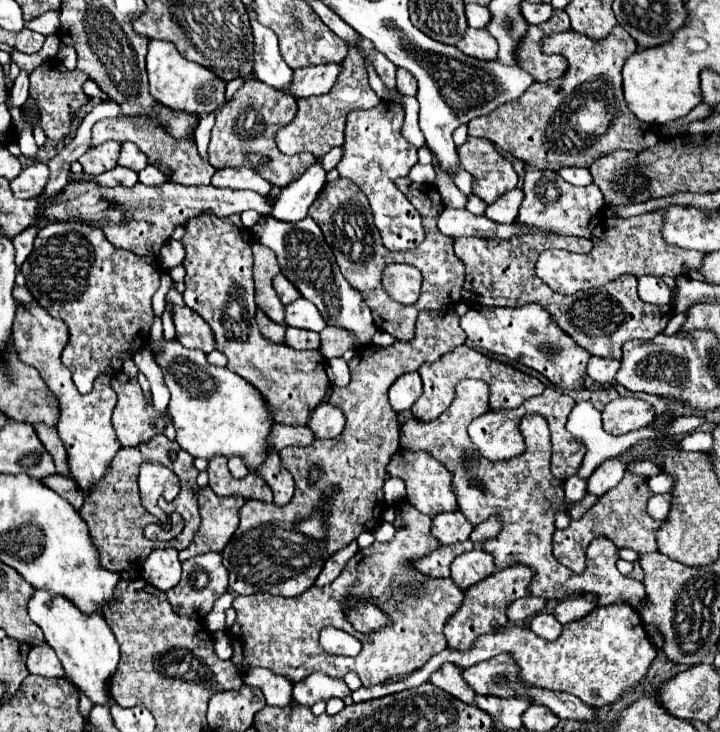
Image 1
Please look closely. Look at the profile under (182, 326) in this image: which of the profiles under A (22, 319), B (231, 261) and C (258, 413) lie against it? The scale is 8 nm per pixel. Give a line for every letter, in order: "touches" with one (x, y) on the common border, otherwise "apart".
A: apart
B: touches (201, 317)
C: touches (190, 348)

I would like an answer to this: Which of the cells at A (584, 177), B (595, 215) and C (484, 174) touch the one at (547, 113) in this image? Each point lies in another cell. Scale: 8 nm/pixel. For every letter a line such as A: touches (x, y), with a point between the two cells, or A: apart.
A: touches (572, 166)
B: touches (541, 169)
C: touches (482, 137)

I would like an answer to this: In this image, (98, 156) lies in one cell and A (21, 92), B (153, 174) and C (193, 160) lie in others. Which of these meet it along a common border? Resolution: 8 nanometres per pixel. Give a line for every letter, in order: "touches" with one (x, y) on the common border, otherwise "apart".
A: apart
B: apart
C: touches (105, 141)

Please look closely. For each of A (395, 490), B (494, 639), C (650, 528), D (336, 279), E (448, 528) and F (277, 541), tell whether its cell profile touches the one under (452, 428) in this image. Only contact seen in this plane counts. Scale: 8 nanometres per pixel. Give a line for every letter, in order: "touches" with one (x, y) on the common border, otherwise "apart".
A: apart
B: touches (618, 602)
C: touches (585, 556)
D: apart
E: touches (466, 517)
F: touches (399, 436)

